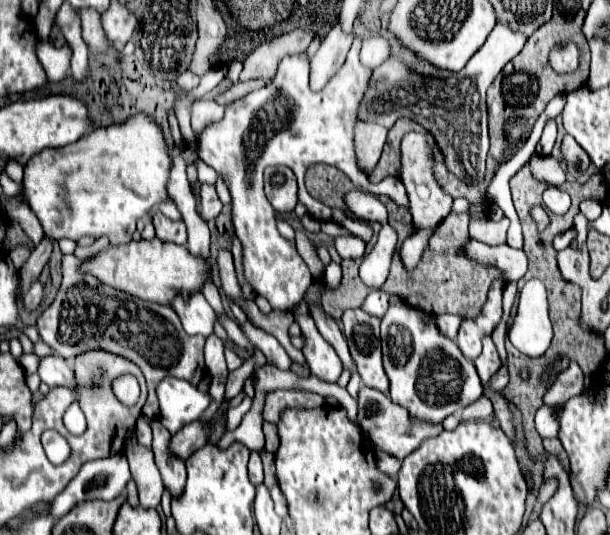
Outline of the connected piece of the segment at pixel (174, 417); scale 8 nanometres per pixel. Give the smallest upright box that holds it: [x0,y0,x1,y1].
[157,377,211,433]

